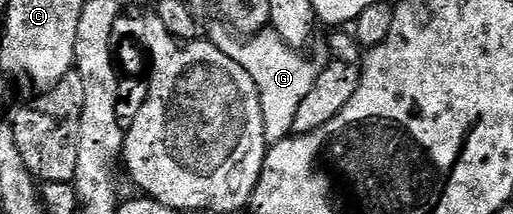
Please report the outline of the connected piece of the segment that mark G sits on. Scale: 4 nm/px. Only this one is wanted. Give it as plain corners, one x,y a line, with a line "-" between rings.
215,22
210,27
208,40
216,48
226,53
231,60
238,62
238,65
241,65
242,69
246,69
246,73
254,78
262,101
264,135
270,143
280,142
287,138
292,132
298,106
302,105
303,98
310,93
316,80
317,66
307,63
305,54
288,46
270,27
249,39
239,39
229,31
225,24

